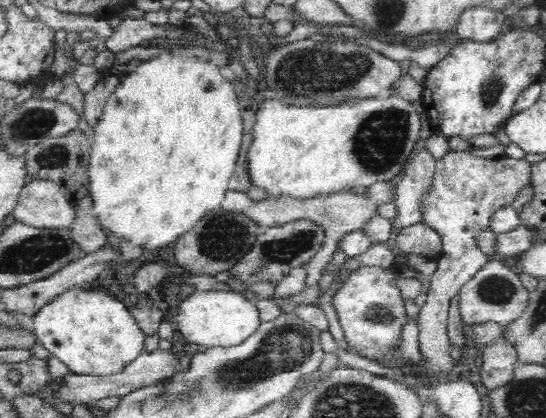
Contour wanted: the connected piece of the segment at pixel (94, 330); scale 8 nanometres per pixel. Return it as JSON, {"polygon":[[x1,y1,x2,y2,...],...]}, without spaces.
{"polygon":[[101,290,69,291,41,306,32,317,36,337,43,347,78,375,99,377,120,373,144,351,145,334,122,303]]}

